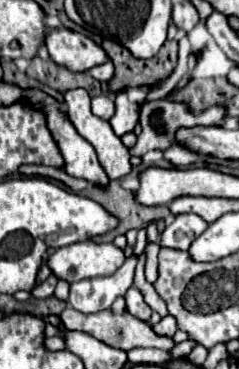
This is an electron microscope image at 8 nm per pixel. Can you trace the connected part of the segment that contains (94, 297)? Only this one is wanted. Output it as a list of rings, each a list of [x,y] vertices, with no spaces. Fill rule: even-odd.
[[[132,253],[126,263],[110,277],[96,277],[96,279],[82,279],[70,285],[68,303],[76,311],[82,313],[98,313],[110,309],[112,303],[128,291],[134,279],[138,257]]]

